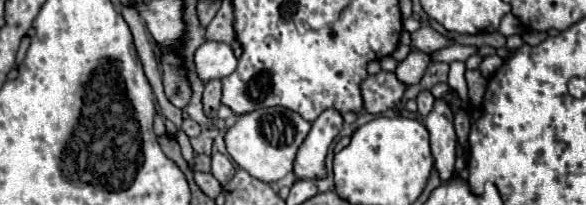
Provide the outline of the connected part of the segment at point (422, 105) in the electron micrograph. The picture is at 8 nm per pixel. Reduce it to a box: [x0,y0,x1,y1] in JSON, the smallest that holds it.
[417,91,435,117]

